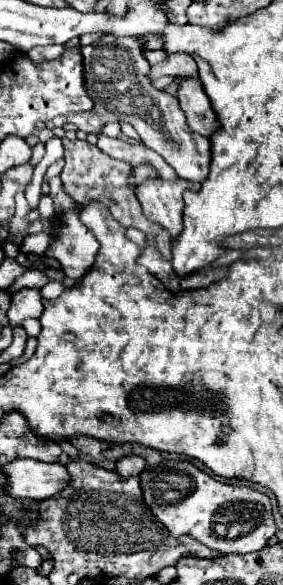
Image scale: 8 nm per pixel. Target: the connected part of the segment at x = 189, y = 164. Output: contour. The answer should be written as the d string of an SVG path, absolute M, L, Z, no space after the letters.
M103 36L103 40L105 42L95 42L81 48L85 82L95 100L95 108L91 112L73 114L71 124L87 134L99 134L107 122L129 122L141 136L143 144L163 156L165 162L175 168L179 178L201 184L209 174L211 140L195 134L187 126L183 110L179 110L179 100L163 90L157 90L153 80L147 78L151 66L143 56L143 40L115 36Z

